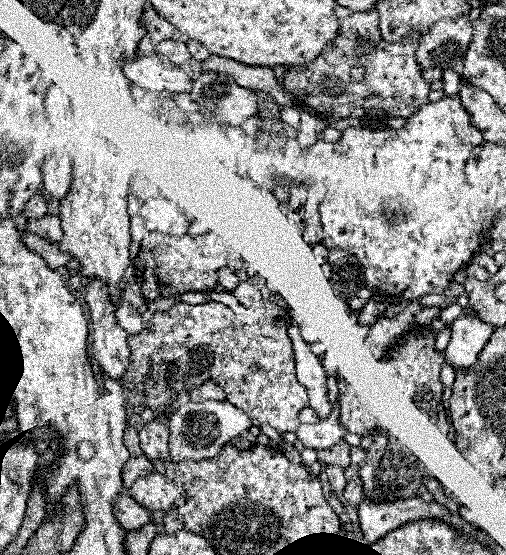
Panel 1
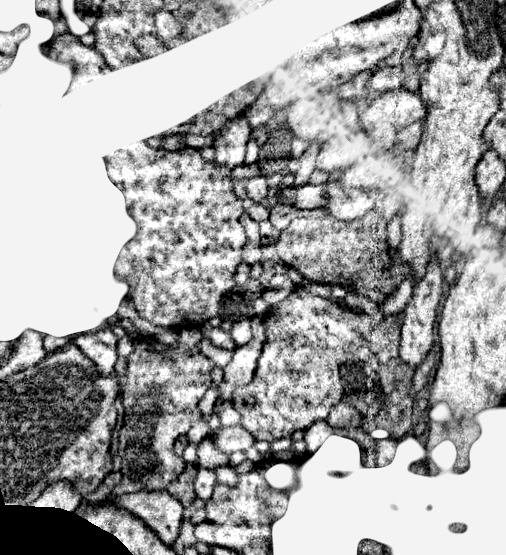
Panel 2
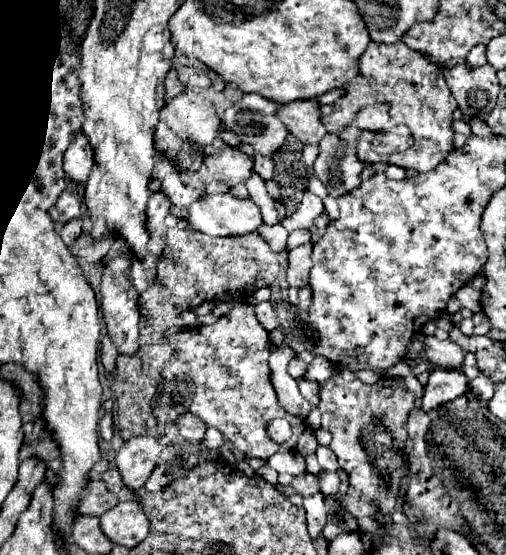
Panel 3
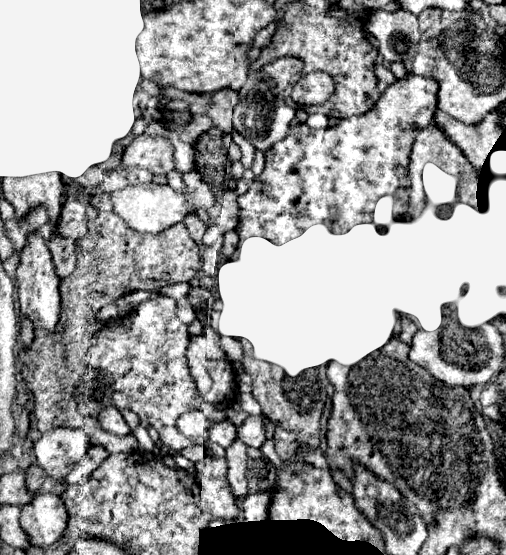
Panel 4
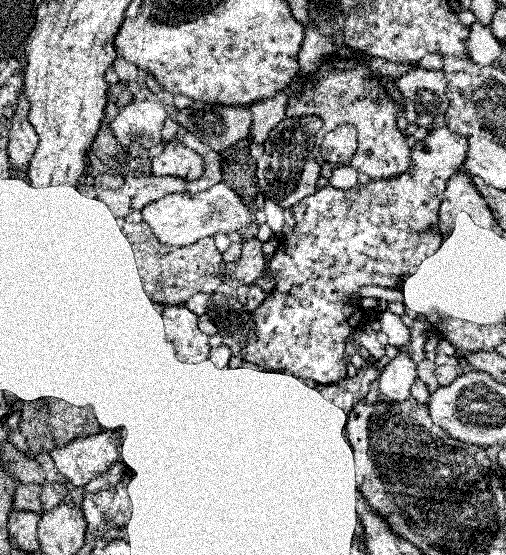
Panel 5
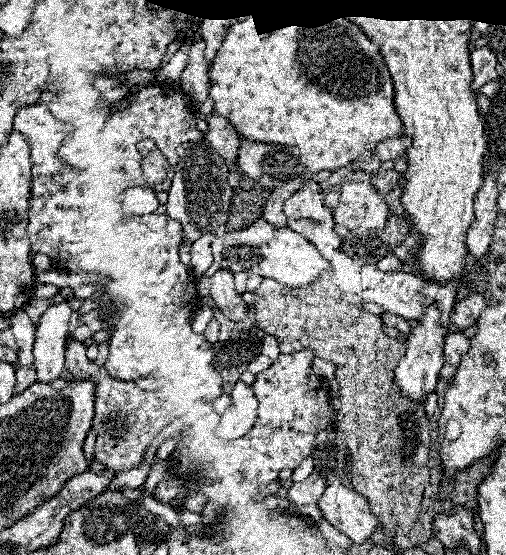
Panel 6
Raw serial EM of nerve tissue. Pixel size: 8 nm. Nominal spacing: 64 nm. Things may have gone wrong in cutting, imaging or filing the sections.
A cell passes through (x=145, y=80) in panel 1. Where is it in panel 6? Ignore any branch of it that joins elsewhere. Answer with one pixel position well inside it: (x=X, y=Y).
(x=359, y=207)

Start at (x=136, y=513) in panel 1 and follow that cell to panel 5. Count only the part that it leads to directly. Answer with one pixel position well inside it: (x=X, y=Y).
(x=22, y=525)

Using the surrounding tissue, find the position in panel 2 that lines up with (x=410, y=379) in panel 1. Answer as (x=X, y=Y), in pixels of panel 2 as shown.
(x=155, y=395)

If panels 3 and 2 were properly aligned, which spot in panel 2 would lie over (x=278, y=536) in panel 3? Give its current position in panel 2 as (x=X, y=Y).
(x=243, y=517)

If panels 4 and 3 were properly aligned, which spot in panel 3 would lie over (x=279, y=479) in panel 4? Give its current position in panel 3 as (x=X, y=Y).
(x=355, y=531)

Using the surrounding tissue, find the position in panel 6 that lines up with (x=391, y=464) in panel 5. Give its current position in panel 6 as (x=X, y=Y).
(x=42, y=450)

